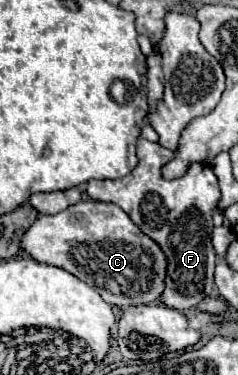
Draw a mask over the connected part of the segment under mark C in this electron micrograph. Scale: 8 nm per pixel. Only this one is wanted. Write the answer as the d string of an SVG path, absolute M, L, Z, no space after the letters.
M87 200L69 206L55 216L39 216L23 234L21 248L37 262L59 266L81 278L107 304L117 304L121 308L151 304L161 300L165 290L167 262L161 246L143 234L115 204Z

